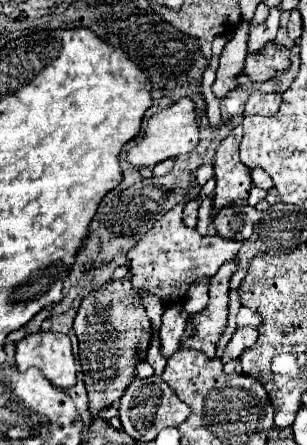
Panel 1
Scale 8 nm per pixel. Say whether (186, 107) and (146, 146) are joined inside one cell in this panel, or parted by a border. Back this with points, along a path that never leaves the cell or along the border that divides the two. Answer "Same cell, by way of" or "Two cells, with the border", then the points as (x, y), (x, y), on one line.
Same cell, by way of (169, 132)

